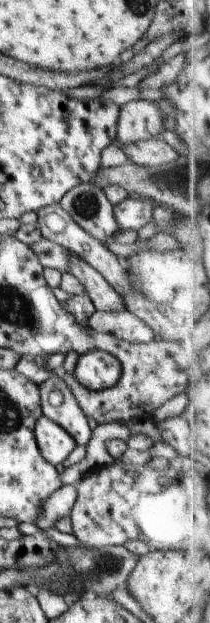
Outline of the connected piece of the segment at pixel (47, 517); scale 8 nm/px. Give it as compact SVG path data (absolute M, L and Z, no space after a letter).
M63 485L53 496L49 496L45 500L45 506L41 508L41 512L37 514L37 520L34 524L41 530L49 530L53 528L53 524L63 518L70 516L75 501L77 500L77 488L74 485Z

